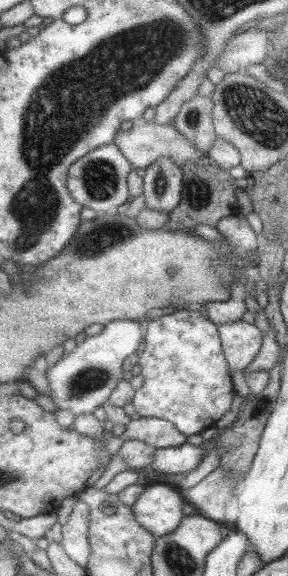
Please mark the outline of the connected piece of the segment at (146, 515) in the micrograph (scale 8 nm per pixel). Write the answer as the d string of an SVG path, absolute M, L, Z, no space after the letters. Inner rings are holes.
M158 483L146 488L131 508L136 521L160 537L172 533L181 524L185 502L176 485Z

